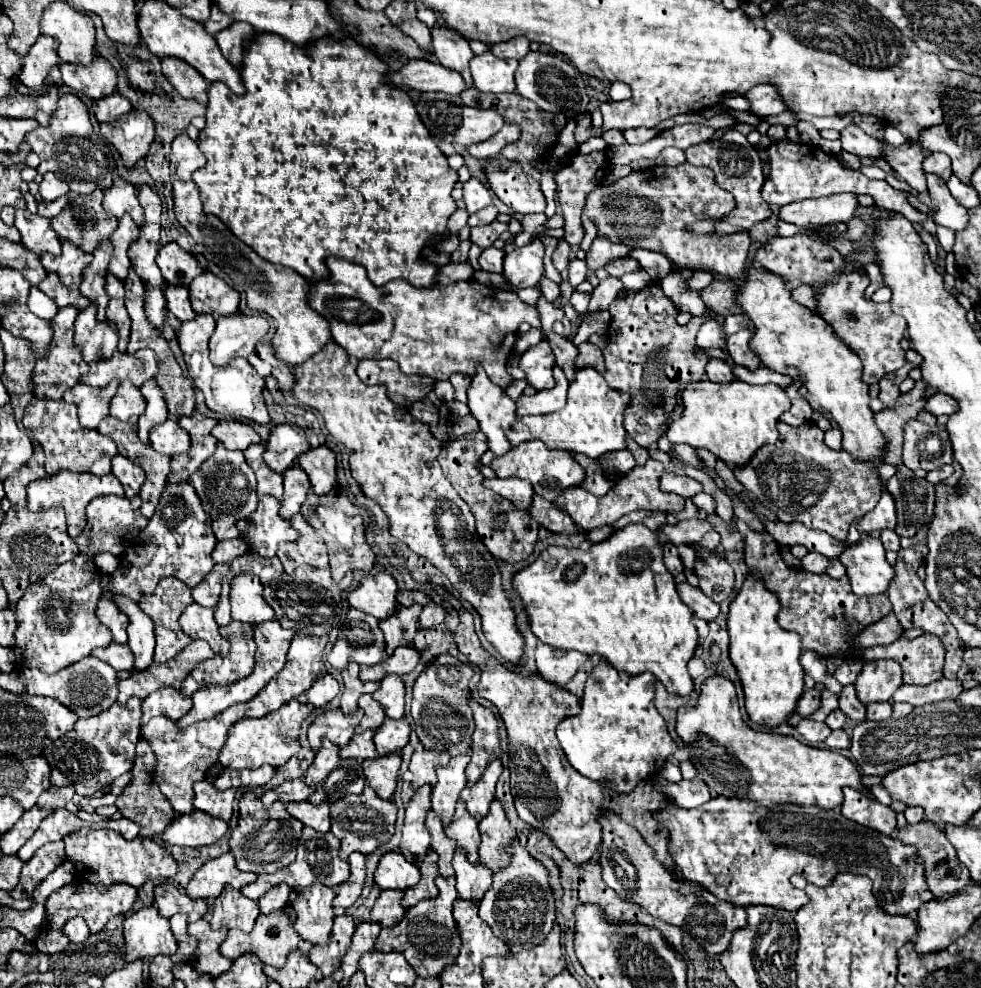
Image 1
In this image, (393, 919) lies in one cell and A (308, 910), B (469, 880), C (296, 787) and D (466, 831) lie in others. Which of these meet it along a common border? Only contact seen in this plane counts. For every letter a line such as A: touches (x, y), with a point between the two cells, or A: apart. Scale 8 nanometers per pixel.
A: apart
B: apart
C: apart
D: apart

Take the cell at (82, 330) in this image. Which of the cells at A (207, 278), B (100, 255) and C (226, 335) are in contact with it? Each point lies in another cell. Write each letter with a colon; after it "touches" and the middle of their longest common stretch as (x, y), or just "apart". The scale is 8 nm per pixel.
A: apart
B: touches (95, 313)
C: apart

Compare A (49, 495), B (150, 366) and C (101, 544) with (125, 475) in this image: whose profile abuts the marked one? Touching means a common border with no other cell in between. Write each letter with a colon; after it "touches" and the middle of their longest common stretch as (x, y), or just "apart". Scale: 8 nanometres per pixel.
A: touches (119, 481)
B: apart
C: touches (131, 497)

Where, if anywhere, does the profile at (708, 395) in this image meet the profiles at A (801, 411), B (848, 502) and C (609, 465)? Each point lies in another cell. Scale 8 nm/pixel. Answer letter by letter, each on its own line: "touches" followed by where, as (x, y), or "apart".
A: touches (790, 404)
B: touches (761, 445)
C: apart

